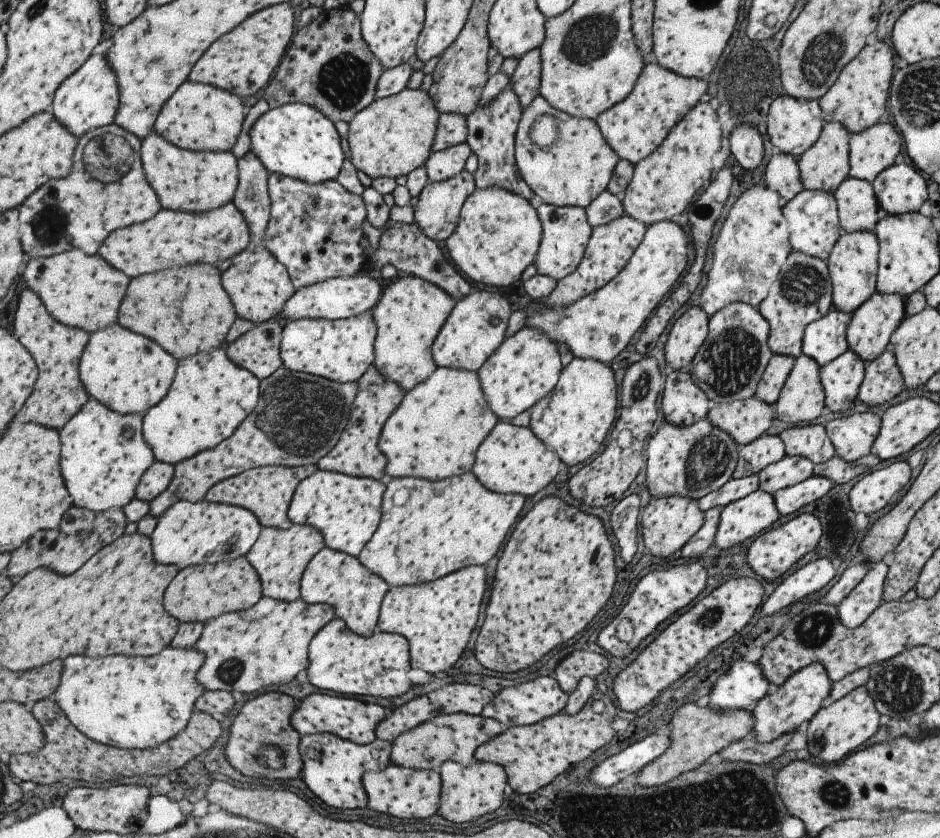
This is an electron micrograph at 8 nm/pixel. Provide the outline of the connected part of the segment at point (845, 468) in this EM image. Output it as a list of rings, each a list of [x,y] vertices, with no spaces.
[[[872,453],[852,462],[846,462],[836,455],[825,463],[815,465],[814,475],[829,478],[836,485],[843,485],[866,472],[871,473],[880,461],[881,458]]]

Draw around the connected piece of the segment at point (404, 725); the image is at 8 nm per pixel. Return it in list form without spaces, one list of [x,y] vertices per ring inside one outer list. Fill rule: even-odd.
[[[447,684],[439,690],[432,691],[426,695],[410,700],[408,703],[395,709],[392,716],[380,721],[376,727],[376,738],[391,743],[400,734],[408,732],[427,720],[432,720],[436,715],[449,715],[454,713],[466,713],[469,715],[480,715],[482,709],[494,697],[492,691],[482,686],[472,684]]]

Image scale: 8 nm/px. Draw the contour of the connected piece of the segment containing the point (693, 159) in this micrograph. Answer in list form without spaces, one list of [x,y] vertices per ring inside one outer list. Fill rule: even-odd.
[[[699,102],[646,158],[635,164],[632,180],[622,202],[626,214],[650,226],[682,214],[704,182],[712,176],[712,158],[720,150],[721,128],[710,102]]]

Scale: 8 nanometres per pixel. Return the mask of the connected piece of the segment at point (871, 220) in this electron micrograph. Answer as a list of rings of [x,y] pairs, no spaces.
[[[848,177],[833,192],[844,232],[873,231],[882,214],[873,184]]]

